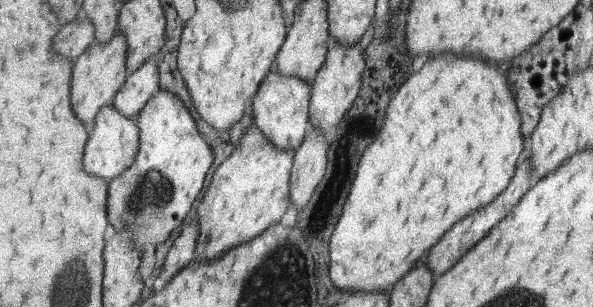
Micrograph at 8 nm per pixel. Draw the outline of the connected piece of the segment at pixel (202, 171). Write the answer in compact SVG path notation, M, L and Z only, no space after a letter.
M160 91L151 99L140 113L138 127L141 132L141 150L130 169L110 182L109 211L110 225L115 229L130 225L135 235L135 248L144 248L150 243L164 243L192 211L207 183L206 178L214 162L214 149L203 133L198 131L198 123L184 101L170 91Z

